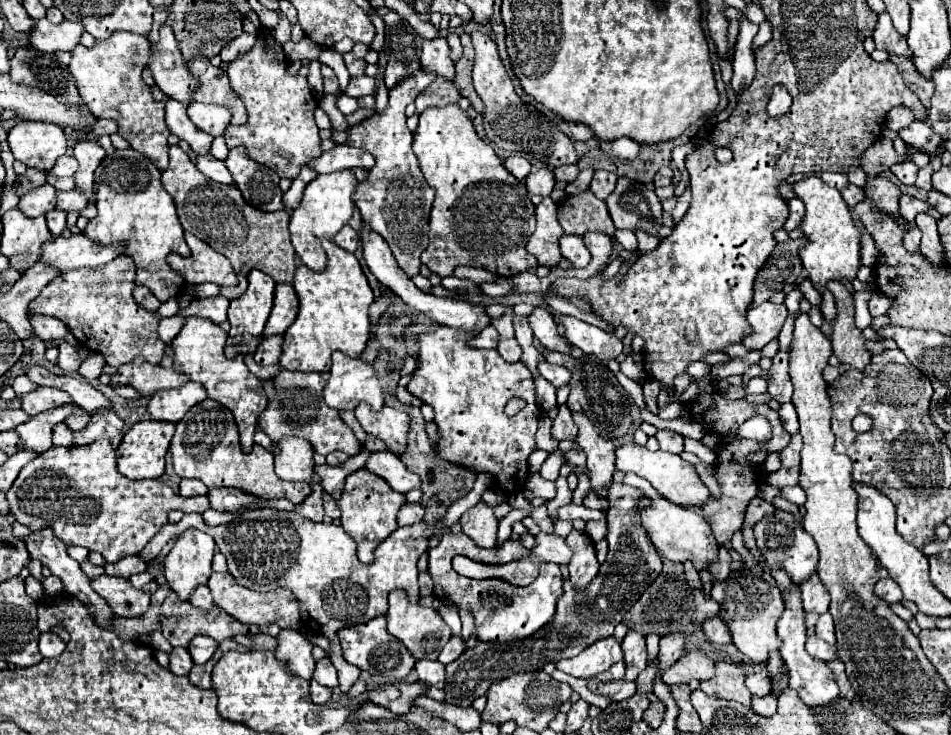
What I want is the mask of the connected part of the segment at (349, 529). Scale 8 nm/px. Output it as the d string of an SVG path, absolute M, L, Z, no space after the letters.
M361 468L355 474L347 476L345 490L337 500L341 510L341 526L343 530L357 542L357 558L365 564L375 560L375 548L393 532L397 530L397 512L403 506L405 496L395 492L383 478L371 474L369 470Z

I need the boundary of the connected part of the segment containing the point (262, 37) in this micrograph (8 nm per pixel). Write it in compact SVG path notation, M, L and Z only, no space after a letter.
M259 30L253 48L229 64L227 76L231 88L245 102L249 122L243 126L227 126L225 142L229 148L245 146L255 162L275 170L281 178L295 180L299 170L321 154L321 138L313 120L317 100L307 86L307 78L303 74L291 76L285 64L287 56L271 30Z

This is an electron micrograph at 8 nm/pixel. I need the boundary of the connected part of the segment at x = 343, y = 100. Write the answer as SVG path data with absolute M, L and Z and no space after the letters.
M343 94L343 96L337 98L337 108L343 114L351 114L351 112L355 112L359 108L359 104L357 104L357 98L349 98L347 94Z

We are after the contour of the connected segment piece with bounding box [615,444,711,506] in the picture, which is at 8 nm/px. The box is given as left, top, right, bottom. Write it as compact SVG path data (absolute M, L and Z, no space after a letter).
M637 444L621 446L615 454L617 454L617 470L633 472L633 474L645 478L671 504L677 504L677 506L703 506L711 498L707 486L699 480L695 468L689 462L681 460L681 456L665 454L663 450L651 452L645 446L637 446Z

